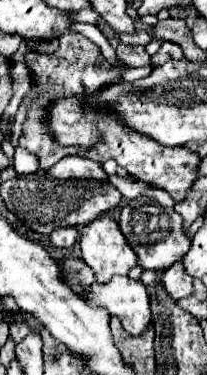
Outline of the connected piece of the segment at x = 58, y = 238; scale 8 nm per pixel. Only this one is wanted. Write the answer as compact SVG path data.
M60 227L60 229L54 229L54 231L50 233L52 245L64 247L64 249L74 247L76 239L78 239L78 229L76 229L76 227Z

